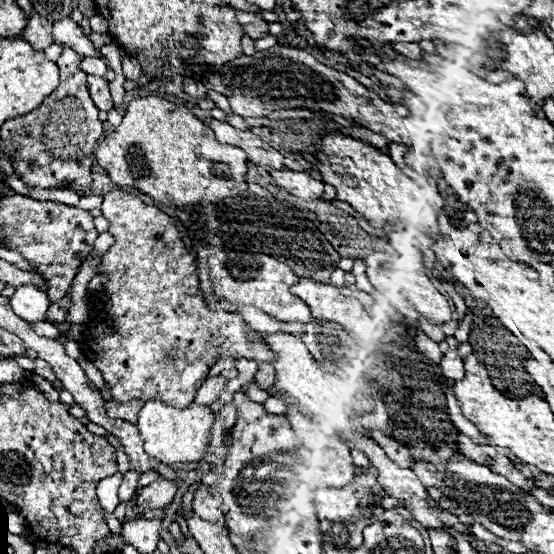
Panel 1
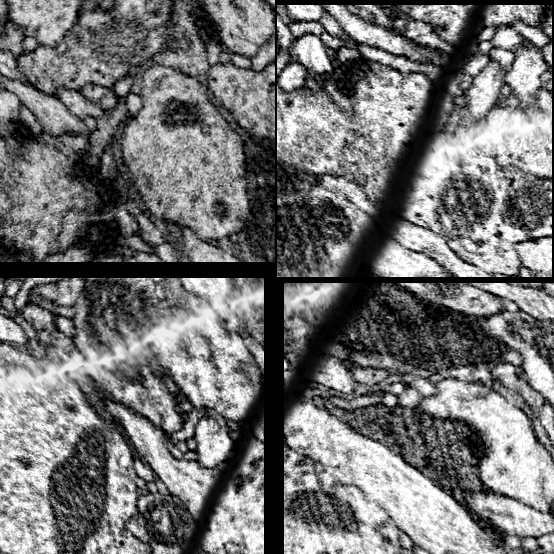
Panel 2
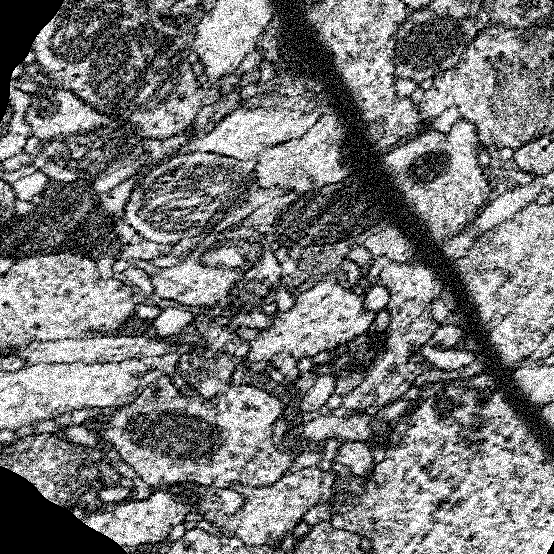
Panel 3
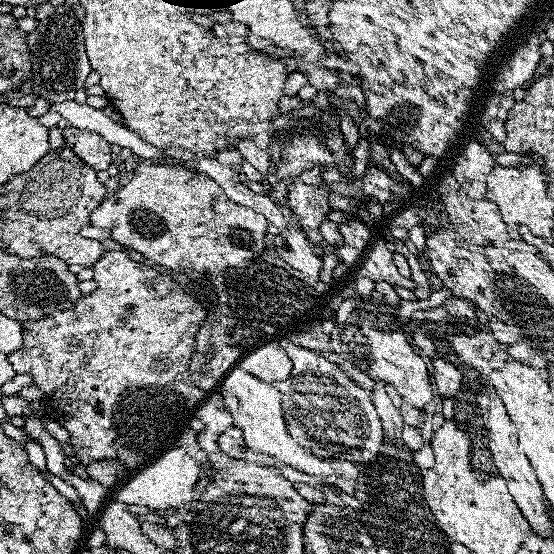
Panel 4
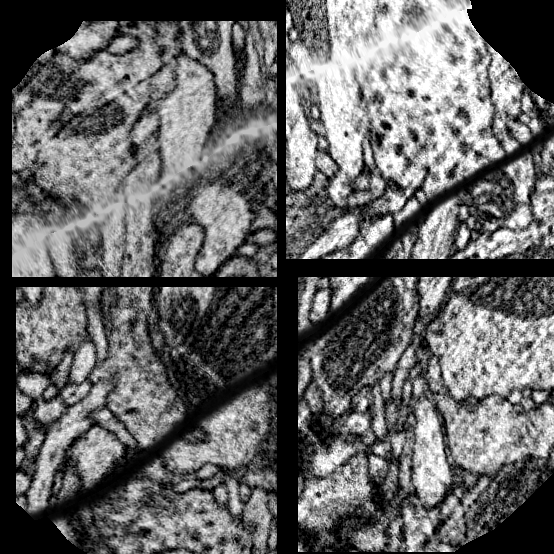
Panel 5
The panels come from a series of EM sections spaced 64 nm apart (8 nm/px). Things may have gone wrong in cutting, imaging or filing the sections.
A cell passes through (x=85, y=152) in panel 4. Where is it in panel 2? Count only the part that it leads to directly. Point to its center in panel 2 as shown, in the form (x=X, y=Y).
(x=106, y=98)

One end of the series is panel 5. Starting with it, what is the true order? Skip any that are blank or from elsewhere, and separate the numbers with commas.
5, 2, 1, 4, 3

